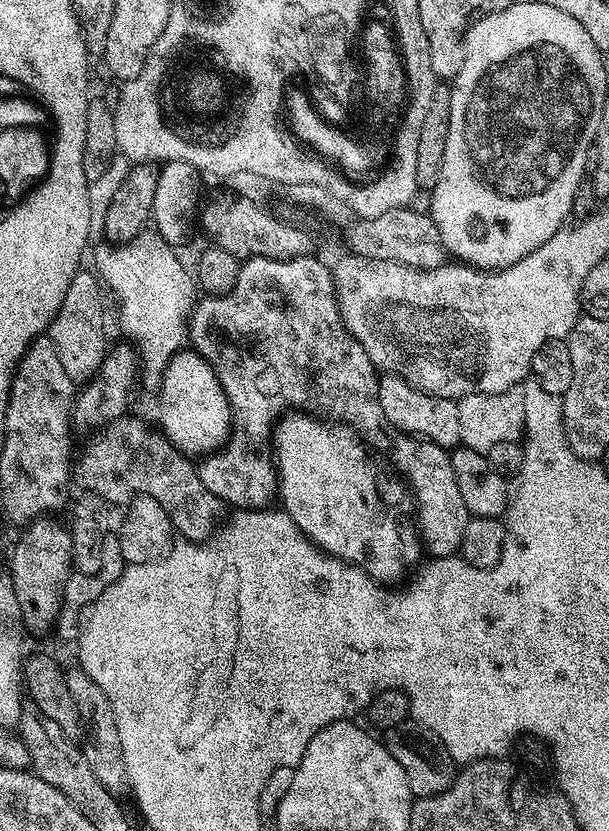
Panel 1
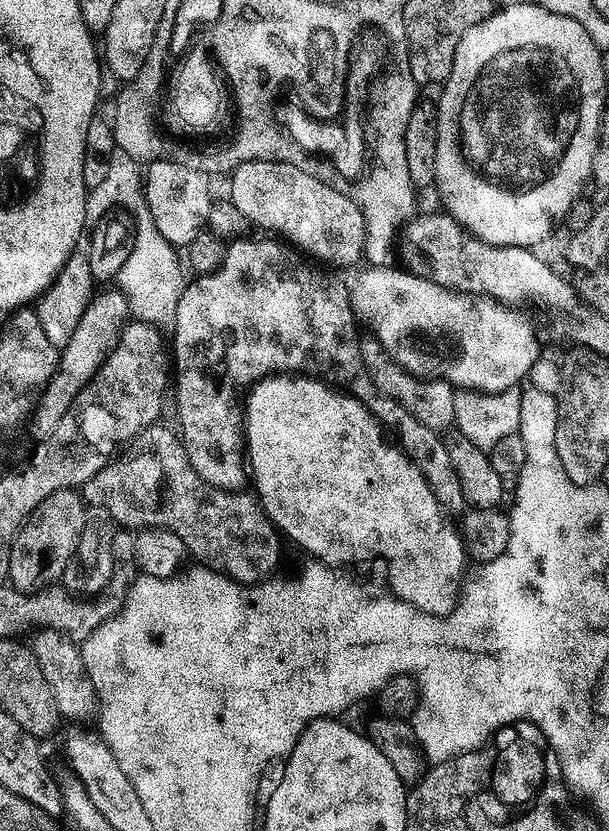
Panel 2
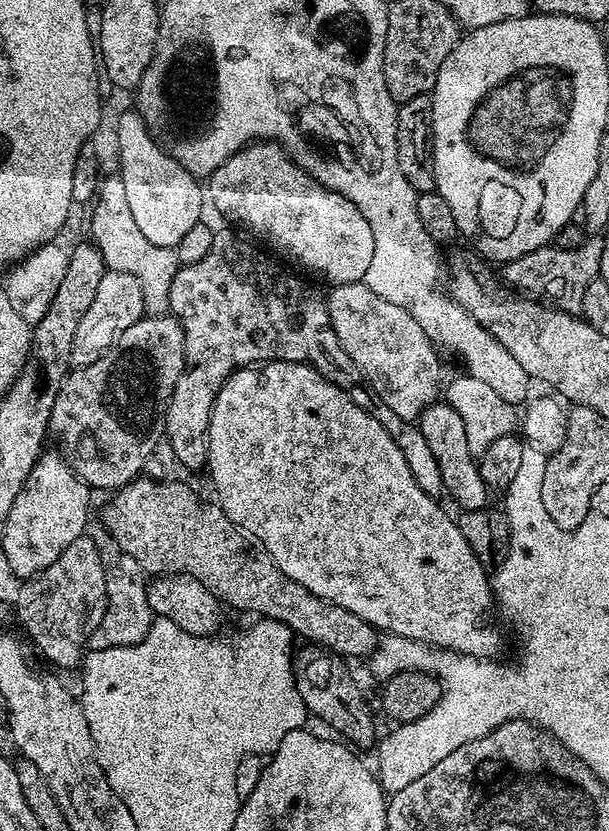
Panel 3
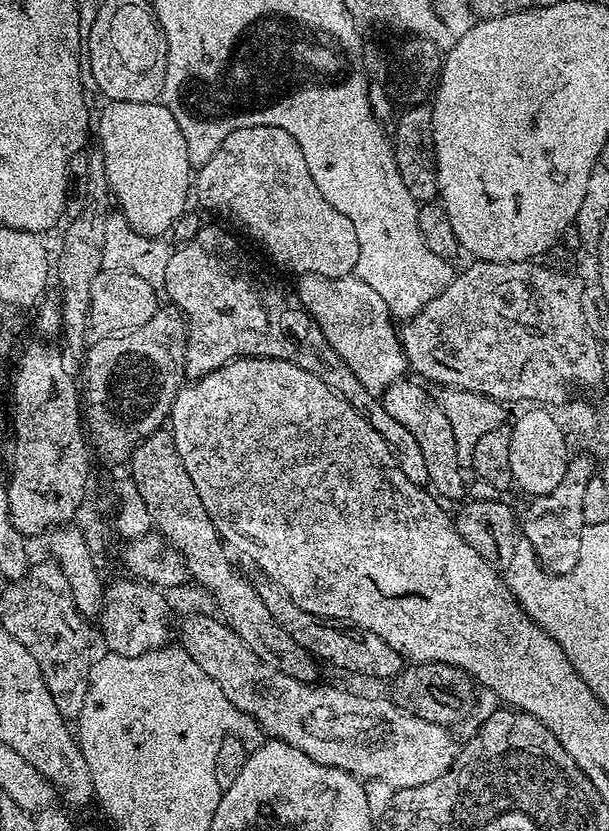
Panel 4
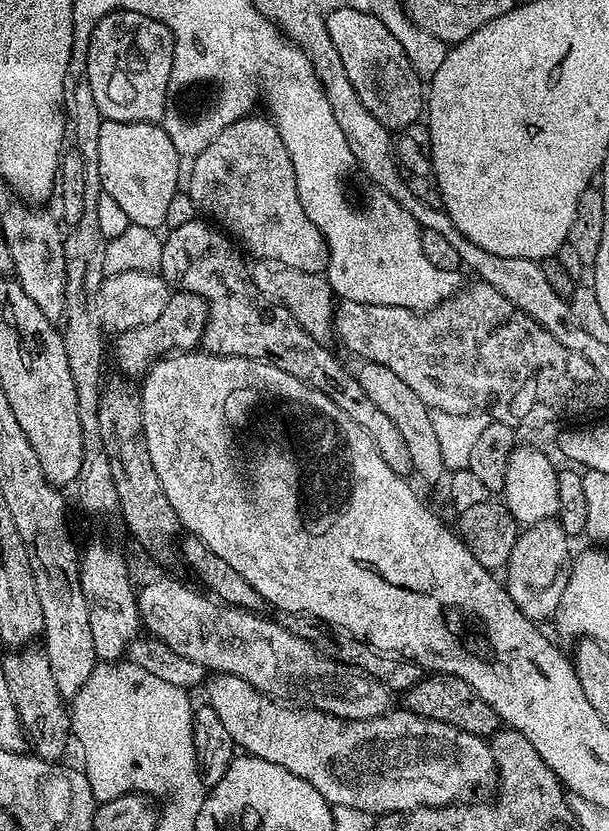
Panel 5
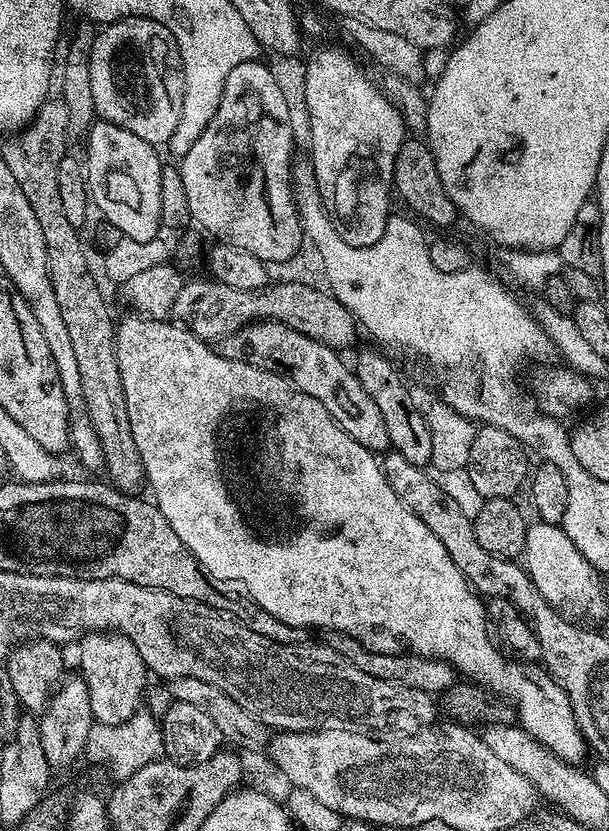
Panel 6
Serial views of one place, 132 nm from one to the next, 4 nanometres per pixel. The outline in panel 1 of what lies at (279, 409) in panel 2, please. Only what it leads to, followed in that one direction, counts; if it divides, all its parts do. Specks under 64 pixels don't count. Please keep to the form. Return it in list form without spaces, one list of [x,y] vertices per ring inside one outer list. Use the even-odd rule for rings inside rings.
[[[299,410],[289,411],[274,429],[279,503],[284,503],[281,504],[283,511],[300,531],[330,556],[360,562],[364,555],[368,555],[376,560],[401,560],[404,564],[412,564],[416,555],[422,552],[421,545],[417,543],[417,533],[410,528],[408,532],[404,525],[400,517],[404,512],[403,506],[380,493],[380,468],[359,439],[363,440],[353,429],[339,422],[325,422]]]

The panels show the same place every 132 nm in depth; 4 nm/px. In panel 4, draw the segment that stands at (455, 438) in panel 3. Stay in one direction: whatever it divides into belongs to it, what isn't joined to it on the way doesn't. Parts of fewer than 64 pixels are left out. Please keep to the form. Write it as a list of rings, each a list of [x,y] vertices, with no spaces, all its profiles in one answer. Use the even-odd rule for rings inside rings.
[[[411,379],[401,380],[399,384],[395,384],[384,393],[382,403],[386,414],[390,414],[390,418],[395,418],[401,426],[406,426],[406,430],[410,430],[410,434],[414,434],[425,458],[426,470],[430,473],[428,484],[431,491],[445,501],[463,501],[466,472],[458,462],[458,446],[454,443],[454,430],[450,426],[450,418],[446,418],[439,399],[435,395],[432,397],[424,389],[427,387],[423,383]]]

